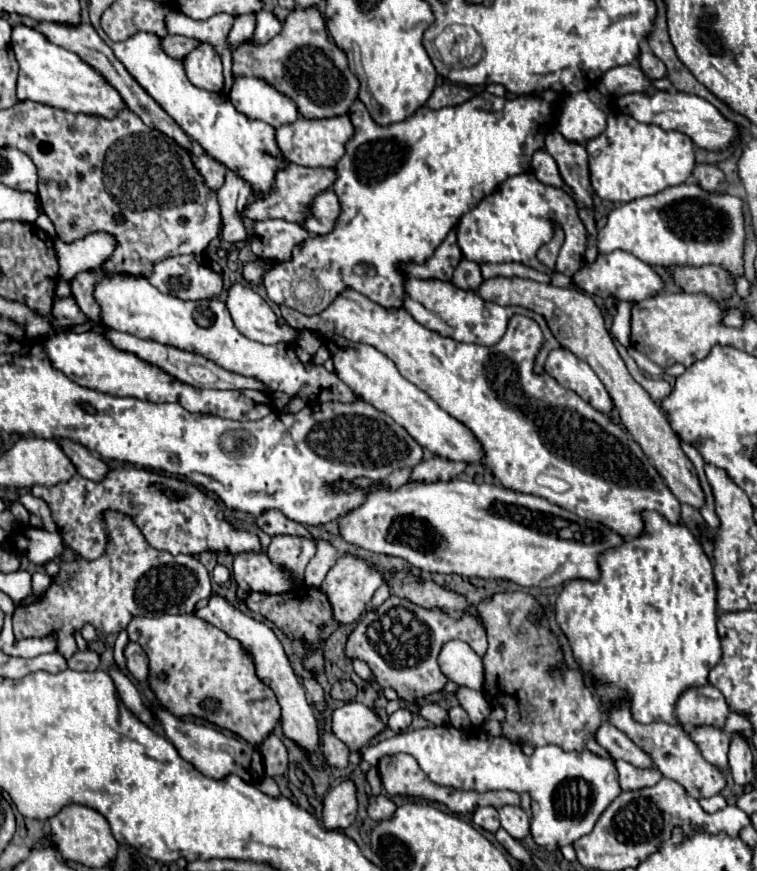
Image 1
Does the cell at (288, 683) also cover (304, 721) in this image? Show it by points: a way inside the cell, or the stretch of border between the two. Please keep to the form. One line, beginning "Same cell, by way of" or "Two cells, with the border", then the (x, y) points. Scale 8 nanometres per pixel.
Same cell, by way of (298, 701)

